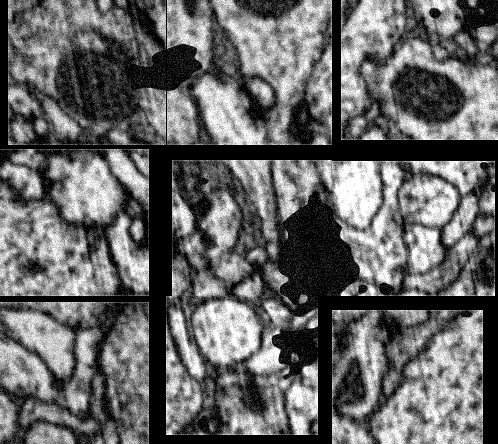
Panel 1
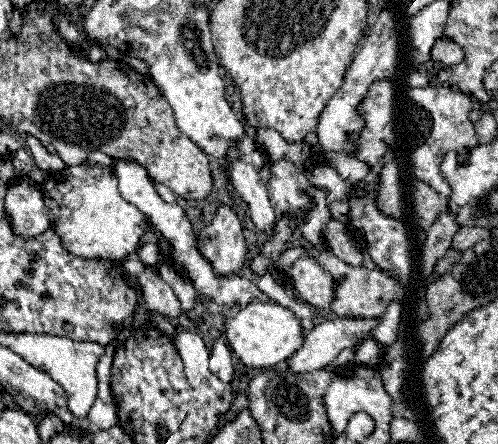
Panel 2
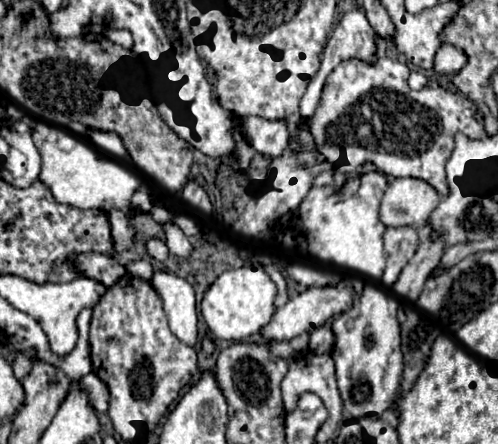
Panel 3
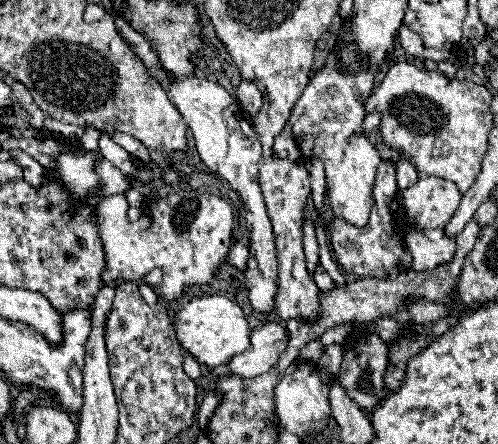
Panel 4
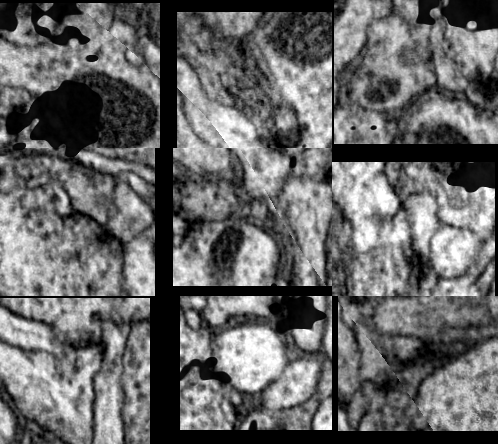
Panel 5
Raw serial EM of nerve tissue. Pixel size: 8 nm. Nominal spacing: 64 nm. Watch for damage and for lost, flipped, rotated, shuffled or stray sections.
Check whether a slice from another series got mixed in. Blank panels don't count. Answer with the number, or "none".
none

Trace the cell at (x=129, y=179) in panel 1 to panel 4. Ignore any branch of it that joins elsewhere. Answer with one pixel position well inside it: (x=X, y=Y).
(x=115, y=154)

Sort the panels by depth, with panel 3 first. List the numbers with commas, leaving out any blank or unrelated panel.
3, 2, 1, 4, 5

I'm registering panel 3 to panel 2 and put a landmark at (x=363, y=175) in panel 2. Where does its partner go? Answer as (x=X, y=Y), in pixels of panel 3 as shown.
(x=319, y=188)

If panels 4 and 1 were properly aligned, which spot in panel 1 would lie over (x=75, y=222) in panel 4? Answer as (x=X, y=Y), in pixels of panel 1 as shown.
(x=80, y=237)

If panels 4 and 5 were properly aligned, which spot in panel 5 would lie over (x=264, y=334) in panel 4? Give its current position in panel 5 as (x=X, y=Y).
(x=305, y=364)

